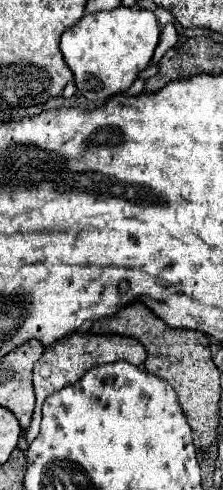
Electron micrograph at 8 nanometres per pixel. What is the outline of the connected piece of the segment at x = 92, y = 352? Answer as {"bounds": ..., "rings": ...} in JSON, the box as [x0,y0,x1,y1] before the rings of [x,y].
{"bounds":[25,334,147,444],"rings":[[[71,334],[59,342],[55,342],[53,346],[45,348],[43,356],[35,362],[35,374],[33,374],[33,386],[35,386],[36,403],[31,424],[25,434],[25,438],[29,444],[38,436],[42,419],[42,406],[45,396],[57,392],[59,388],[65,388],[69,384],[75,384],[77,380],[83,378],[83,374],[87,370],[91,370],[93,366],[101,366],[107,362],[131,362],[133,366],[141,366],[147,358],[145,348],[135,340],[135,338],[127,338],[127,336],[95,336],[95,334]]]}

